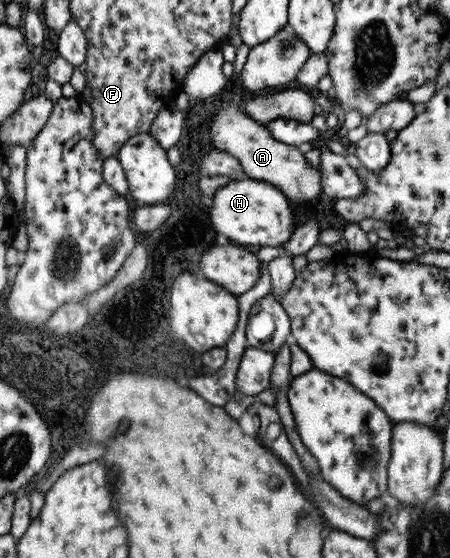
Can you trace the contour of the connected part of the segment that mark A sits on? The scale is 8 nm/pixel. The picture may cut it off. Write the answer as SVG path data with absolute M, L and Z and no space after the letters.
M230 104L216 110L209 123L209 136L216 150L232 154L242 166L244 177L265 181L279 189L288 200L309 201L321 195L319 165L311 166L294 146L276 141L264 124L259 124Z

